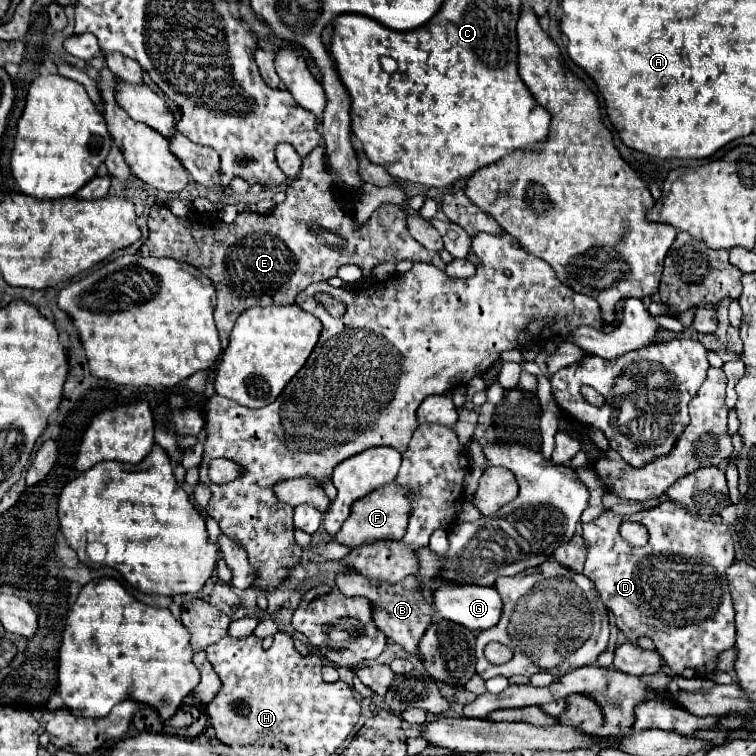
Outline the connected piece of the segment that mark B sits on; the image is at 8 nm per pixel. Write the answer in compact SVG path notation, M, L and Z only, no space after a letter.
M347 569L345 573L335 575L335 585L345 597L357 597L357 595L365 597L371 603L373 623L377 625L377 629L381 629L391 641L399 643L407 653L417 655L417 643L431 623L433 607L429 603L429 597L423 597L423 593L419 591L415 577L409 575L401 583L385 583L385 581L377 581L377 579L367 579L363 575L359 575L357 571Z

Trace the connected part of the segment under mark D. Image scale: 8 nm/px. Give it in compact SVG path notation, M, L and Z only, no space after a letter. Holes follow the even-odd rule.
M665 501L653 509L645 509L633 515L617 515L613 511L601 513L595 521L583 525L583 537L587 543L587 563L583 575L589 577L607 609L615 613L617 627L629 641L649 637L665 663L681 675L685 667L693 667L697 673L711 673L715 659L721 651L735 647L735 611L725 579L725 569L735 561L733 539L723 523L711 523L689 515L681 505ZM623 521L639 521L649 529L649 541L645 547L631 547L619 535Z

